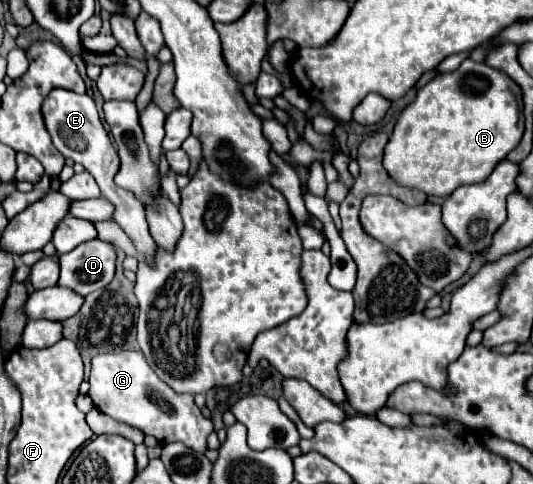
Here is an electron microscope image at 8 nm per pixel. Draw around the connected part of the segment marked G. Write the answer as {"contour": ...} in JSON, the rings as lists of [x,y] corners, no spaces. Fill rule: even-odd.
{"contour":[[[136,350],[96,354],[92,358],[88,394],[100,412],[154,436],[160,444],[182,442],[196,452],[204,452],[206,438],[214,430],[212,420],[202,416],[200,408],[194,404],[194,398],[188,394],[176,396],[176,392],[172,392],[172,388],[168,388],[168,384],[164,384],[156,372],[152,372],[142,352]]]}

